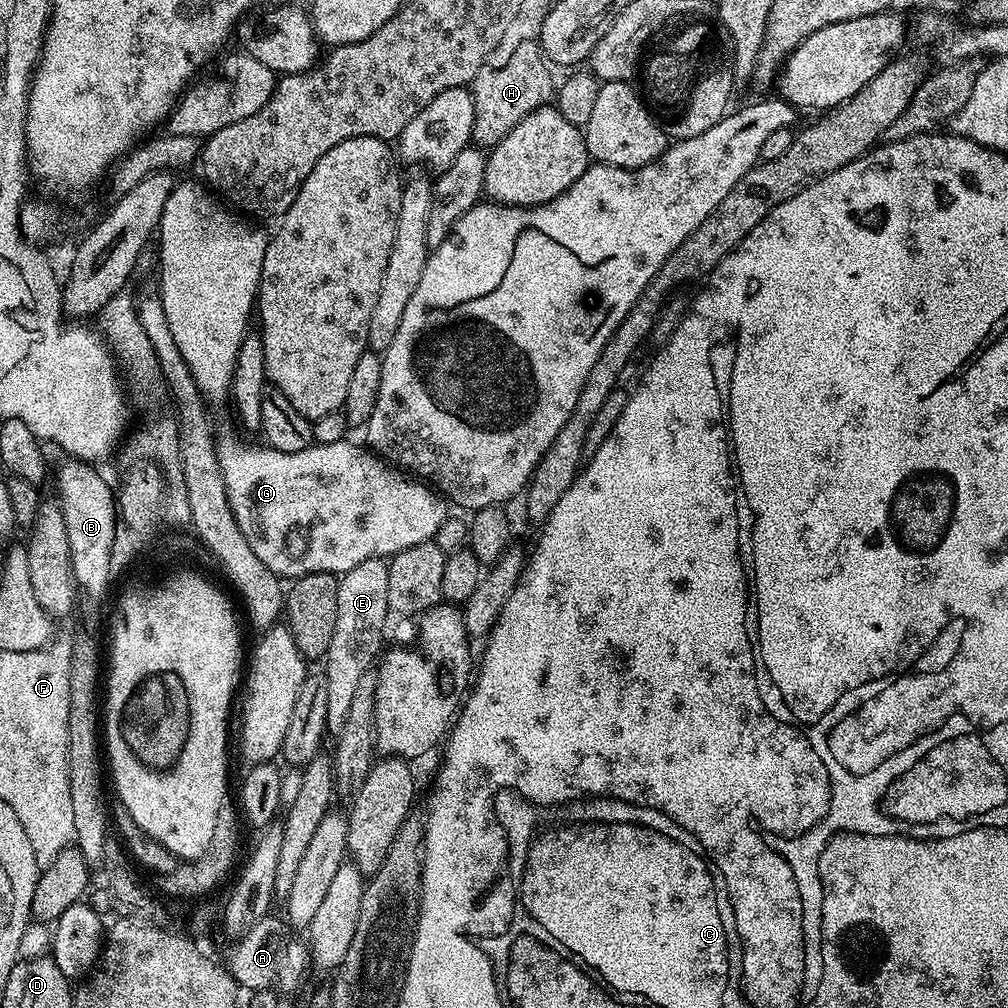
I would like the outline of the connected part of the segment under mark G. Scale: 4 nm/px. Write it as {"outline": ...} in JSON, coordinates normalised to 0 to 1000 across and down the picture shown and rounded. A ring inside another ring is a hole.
{"outline":[[[219,432],[215,436],[214,450],[228,494],[228,506],[232,506],[240,530],[244,530],[244,538],[248,538],[248,546],[252,546],[274,571],[293,573],[313,567],[340,569],[369,553],[388,554],[407,542],[430,535],[446,512],[445,501],[424,479],[402,470],[364,443],[348,440],[347,437],[311,439],[304,446],[281,448],[265,442],[249,444],[234,433]]]}

